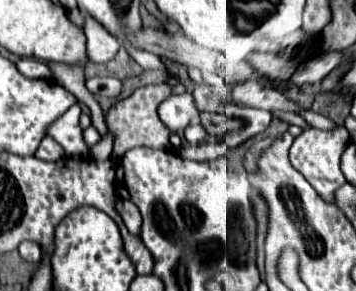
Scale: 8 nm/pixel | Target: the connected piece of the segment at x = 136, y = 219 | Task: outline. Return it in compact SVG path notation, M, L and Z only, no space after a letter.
M119 200L117 202L117 210L119 210L119 214L121 214L121 218L123 218L125 226L127 226L127 230L131 234L139 236L141 234L139 232L141 230L141 214L139 214L139 210L129 200Z

